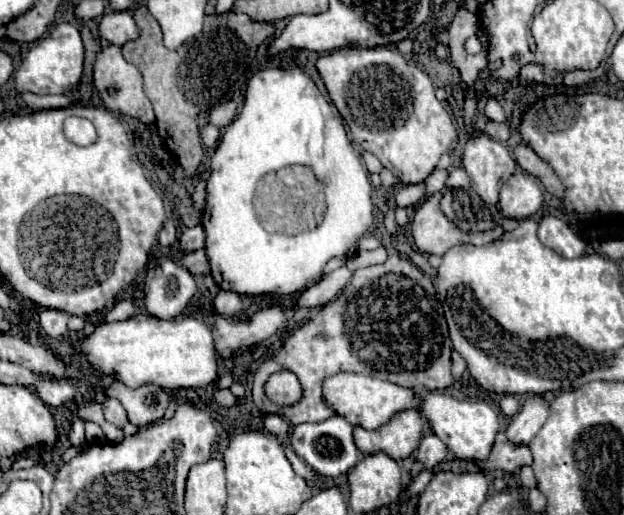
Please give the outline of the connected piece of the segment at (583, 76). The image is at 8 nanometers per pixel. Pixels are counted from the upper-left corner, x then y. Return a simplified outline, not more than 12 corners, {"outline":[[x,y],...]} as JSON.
{"outline":[[605,67],[594,71],[574,69],[564,77],[566,85],[582,85],[600,78]]}

